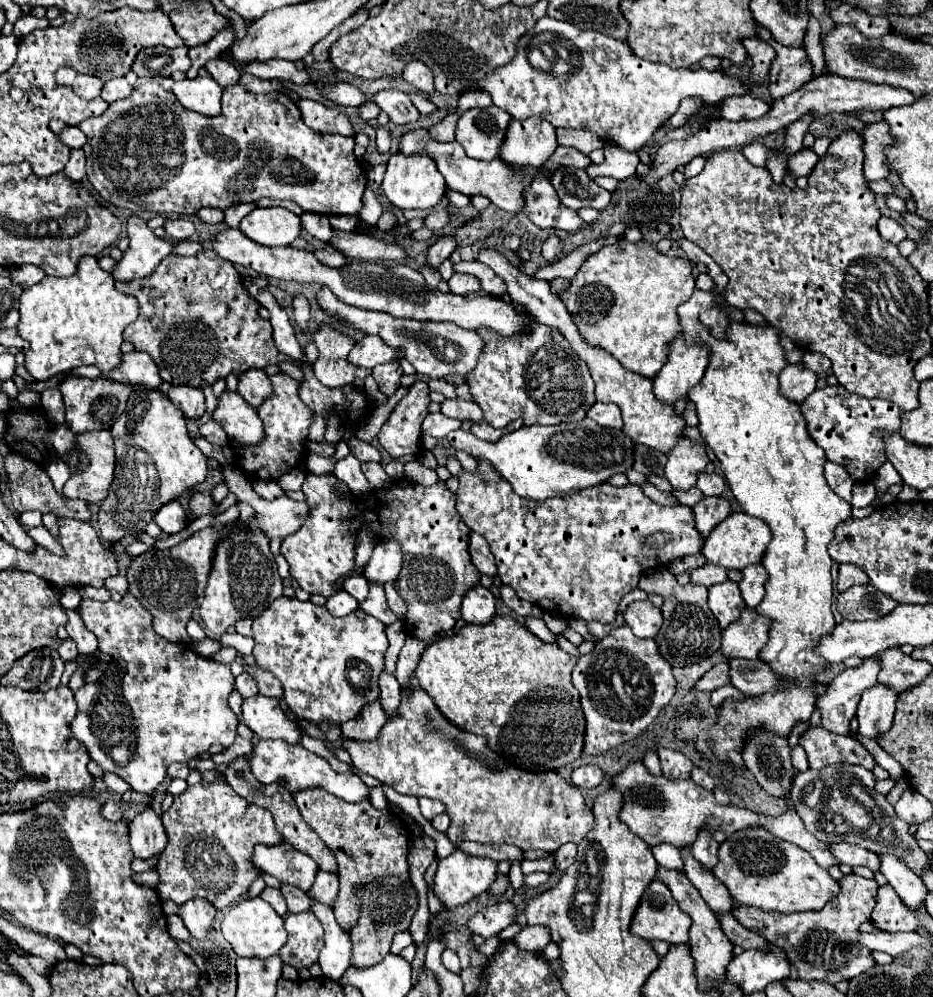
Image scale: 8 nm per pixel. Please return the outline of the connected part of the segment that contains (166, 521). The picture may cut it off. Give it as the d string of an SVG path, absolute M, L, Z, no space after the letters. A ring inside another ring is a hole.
M174 500L172 504L166 504L164 508L160 508L160 512L156 514L154 522L166 534L176 534L188 524L188 512L182 508L182 504L178 500Z

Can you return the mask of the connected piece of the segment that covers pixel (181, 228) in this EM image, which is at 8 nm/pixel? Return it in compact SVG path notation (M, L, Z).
M170 218L166 224L164 224L164 230L168 236L172 236L174 240L188 240L192 234L194 234L194 224L186 218Z

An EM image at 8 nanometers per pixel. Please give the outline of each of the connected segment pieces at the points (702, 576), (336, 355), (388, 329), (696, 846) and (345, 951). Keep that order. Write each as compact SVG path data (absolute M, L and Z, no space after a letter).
M704 564L702 568L696 568L692 572L692 582L708 586L708 588L714 586L714 584L726 582L726 580L728 580L728 570L716 566L716 564Z
M320 324L314 332L314 342L318 346L318 360L314 362L316 378L330 388L342 388L354 382L356 366L348 362L348 354L356 346L356 338L338 332L328 324Z
M322 288L318 294L318 304L352 324L354 328L362 330L364 334L378 334L386 344L392 344L392 348L404 348L406 360L416 368L418 376L422 378L446 378L446 376L468 376L476 364L480 354L484 352L484 340L466 328L460 328L452 322L420 322L420 320L408 320L408 318L394 318L384 312L370 312L352 308L344 302L340 302L328 288Z
M700 830L696 842L692 844L692 854L696 856L696 860L700 860L704 866L708 866L712 870L712 866L718 860L718 842L712 838L712 834L708 830Z
M312 902L310 910L316 914L316 918L324 926L324 948L320 952L320 966L326 978L340 980L340 976L350 968L352 962L352 940L348 930L340 928L334 920L334 912L330 908L324 908L324 904Z

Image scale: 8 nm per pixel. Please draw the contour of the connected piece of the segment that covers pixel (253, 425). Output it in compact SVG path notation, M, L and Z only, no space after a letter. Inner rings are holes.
M222 392L212 420L226 430L232 444L258 444L264 438L264 428L256 410L238 392Z

